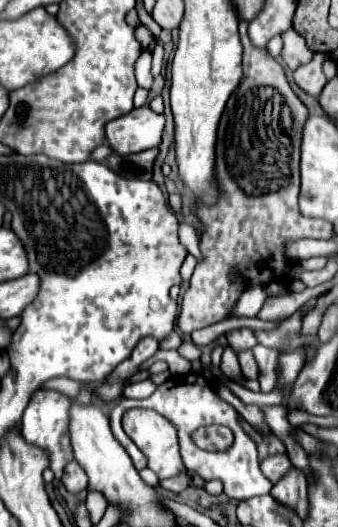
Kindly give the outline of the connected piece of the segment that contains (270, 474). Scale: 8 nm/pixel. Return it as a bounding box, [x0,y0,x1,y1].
[261,457,291,485]

